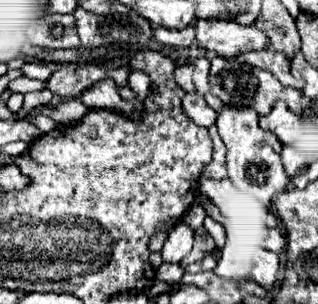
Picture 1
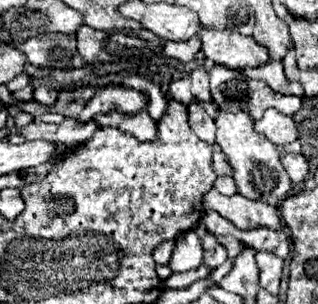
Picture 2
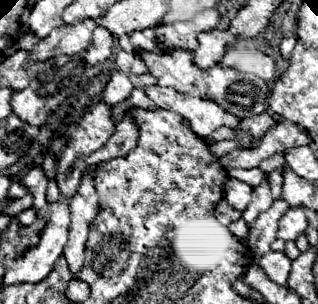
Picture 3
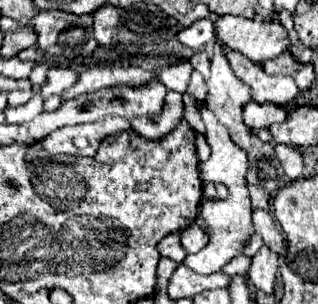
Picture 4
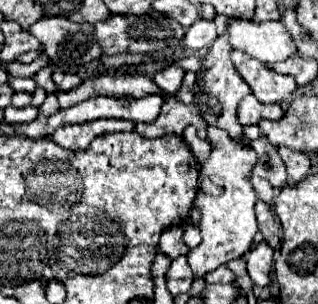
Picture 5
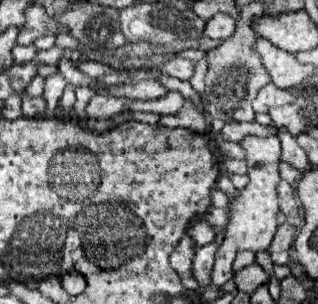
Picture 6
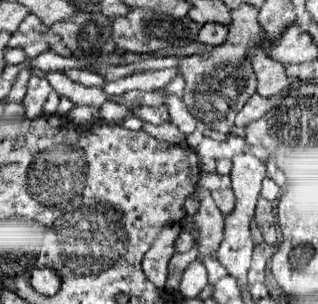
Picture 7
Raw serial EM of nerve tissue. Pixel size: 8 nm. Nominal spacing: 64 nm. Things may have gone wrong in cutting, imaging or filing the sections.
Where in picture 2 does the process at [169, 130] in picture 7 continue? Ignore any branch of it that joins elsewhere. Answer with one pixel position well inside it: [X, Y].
[142, 127]

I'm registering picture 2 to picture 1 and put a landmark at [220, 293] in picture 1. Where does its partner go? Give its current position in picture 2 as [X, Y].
[229, 303]

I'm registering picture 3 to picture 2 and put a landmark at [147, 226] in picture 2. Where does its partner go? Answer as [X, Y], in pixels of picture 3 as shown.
[193, 206]

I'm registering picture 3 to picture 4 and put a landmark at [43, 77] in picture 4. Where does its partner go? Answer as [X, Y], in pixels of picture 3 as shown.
[29, 185]

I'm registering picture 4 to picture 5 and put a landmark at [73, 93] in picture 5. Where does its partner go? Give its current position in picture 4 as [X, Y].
[75, 92]

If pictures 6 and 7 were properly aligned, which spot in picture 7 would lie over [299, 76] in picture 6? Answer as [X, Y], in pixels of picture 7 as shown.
[284, 89]

